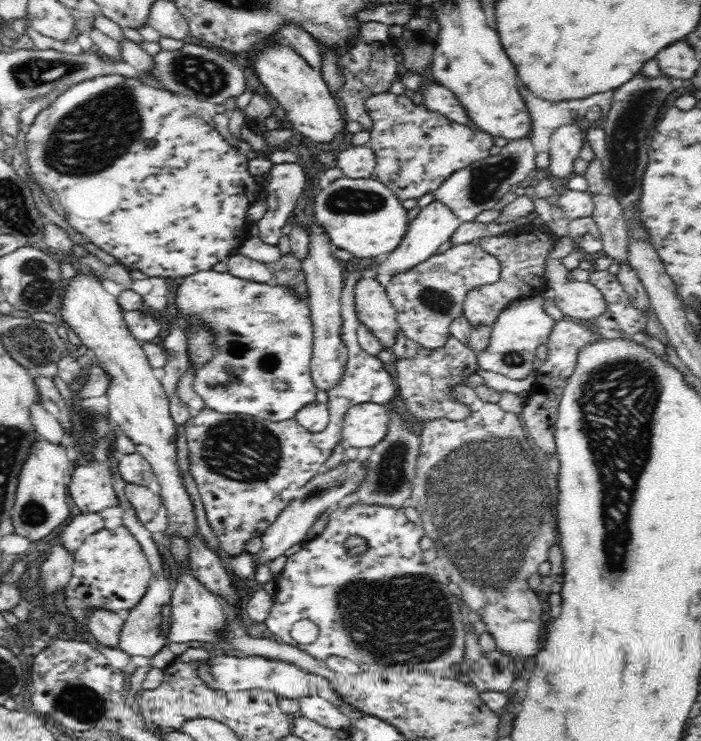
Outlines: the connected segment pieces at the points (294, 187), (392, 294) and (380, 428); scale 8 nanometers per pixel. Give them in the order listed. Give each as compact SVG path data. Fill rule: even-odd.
M294 162L273 164L263 175L261 184L268 210L264 218L255 222L262 242L270 246L278 245L283 236L283 226L289 224L290 212L294 210L307 182L306 172Z
M468 242L451 246L443 254L434 254L406 272L392 274L385 288L396 309L400 331L420 347L435 349L450 336L452 320L463 314L463 302L468 290L498 282L500 272L500 262L495 256L484 253L477 242Z
M362 402L348 408L344 414L342 433L342 446L347 449L349 446L354 448L366 448L375 445L386 434L389 421L388 409L383 404L374 402Z

